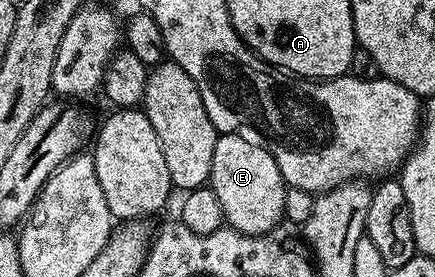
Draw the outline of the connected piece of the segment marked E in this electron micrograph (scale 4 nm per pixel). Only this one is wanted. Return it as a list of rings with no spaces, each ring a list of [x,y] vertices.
[[[238,133],[219,134],[214,143],[214,159],[210,163],[208,185],[218,195],[225,222],[240,233],[270,233],[284,216],[285,183],[278,163],[266,147],[242,139]]]

